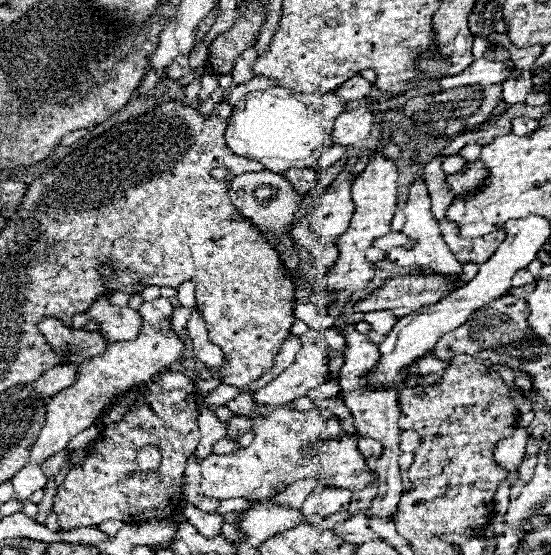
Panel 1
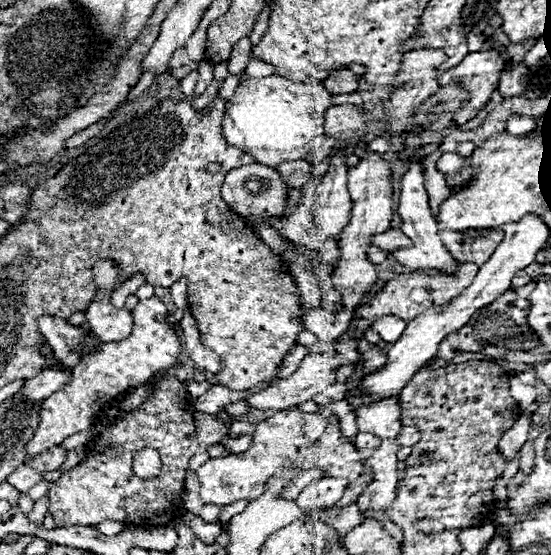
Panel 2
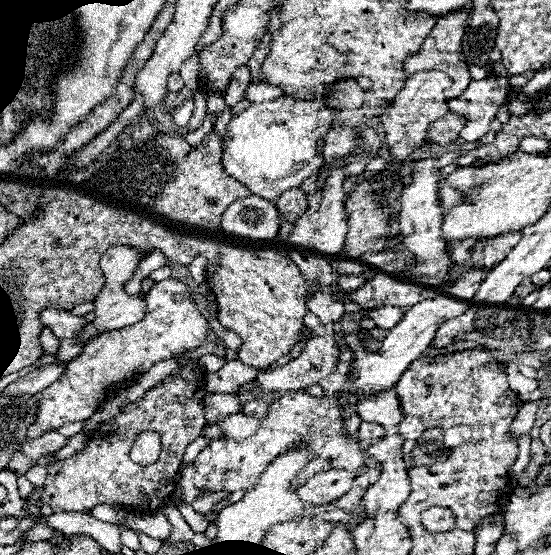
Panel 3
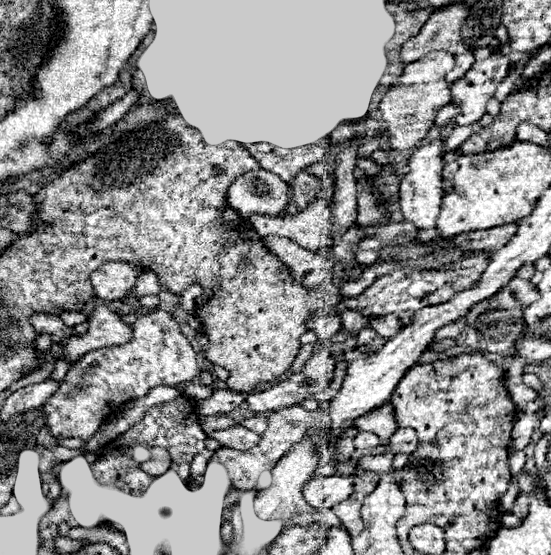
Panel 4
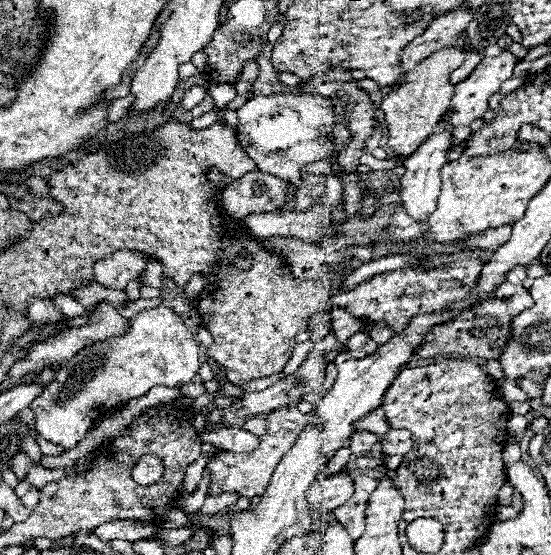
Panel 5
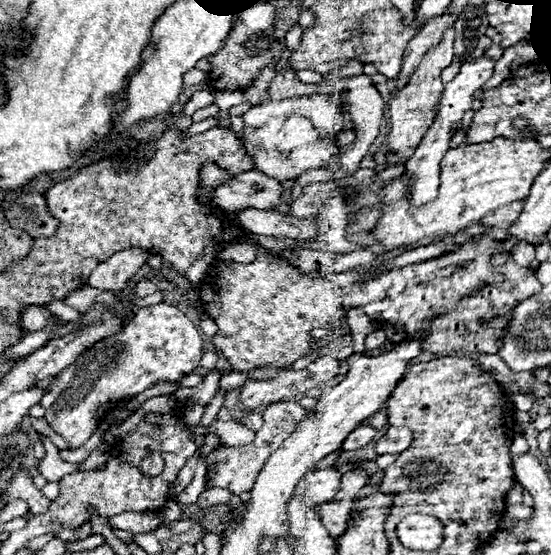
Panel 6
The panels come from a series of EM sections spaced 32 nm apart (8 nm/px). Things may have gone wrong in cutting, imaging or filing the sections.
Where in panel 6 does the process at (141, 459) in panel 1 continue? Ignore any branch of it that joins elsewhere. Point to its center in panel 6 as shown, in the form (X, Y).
(154, 464)

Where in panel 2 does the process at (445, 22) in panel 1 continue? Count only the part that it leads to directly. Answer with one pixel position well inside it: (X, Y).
(441, 30)

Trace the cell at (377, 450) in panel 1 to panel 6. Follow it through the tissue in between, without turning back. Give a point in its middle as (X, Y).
(362, 436)

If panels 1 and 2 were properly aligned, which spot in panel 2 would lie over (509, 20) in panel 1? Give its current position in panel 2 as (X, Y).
(505, 12)

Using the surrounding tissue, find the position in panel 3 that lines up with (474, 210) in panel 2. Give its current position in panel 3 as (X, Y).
(491, 216)

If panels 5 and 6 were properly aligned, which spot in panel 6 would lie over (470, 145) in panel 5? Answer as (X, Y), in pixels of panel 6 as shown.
(466, 135)

